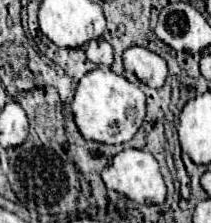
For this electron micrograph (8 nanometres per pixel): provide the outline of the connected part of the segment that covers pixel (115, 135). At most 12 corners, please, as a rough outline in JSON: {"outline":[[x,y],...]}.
{"outline":[[109,67],[81,77],[71,109],[85,139],[127,143],[145,95]]}

